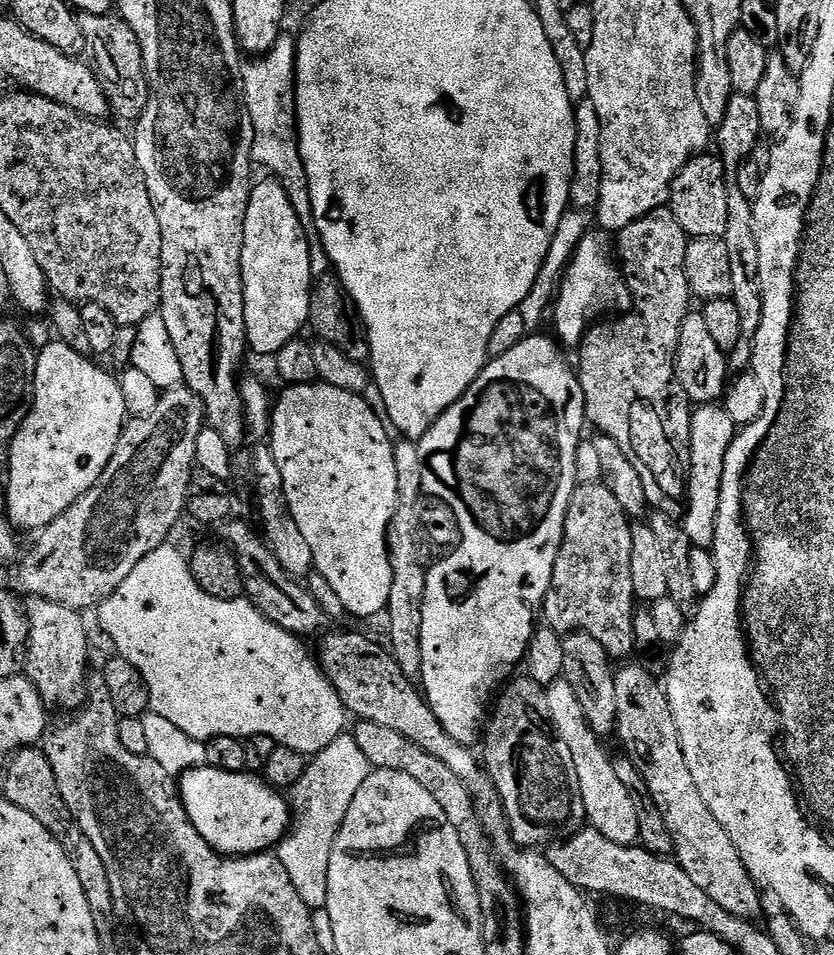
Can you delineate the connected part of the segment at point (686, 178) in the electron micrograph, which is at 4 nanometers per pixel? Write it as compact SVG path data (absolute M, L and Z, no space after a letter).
M697 154L682 166L672 183L670 207L678 226L689 238L719 240L726 234L728 185L724 164L719 155Z

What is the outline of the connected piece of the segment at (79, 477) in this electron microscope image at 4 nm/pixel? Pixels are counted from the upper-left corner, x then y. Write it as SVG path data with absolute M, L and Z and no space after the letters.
M61 342L53 343L39 349L28 417L20 424L12 449L6 453L8 523L16 530L28 527L39 529L74 506L74 502L78 502L78 498L82 498L86 490L98 482L102 470L106 470L126 423L119 379L115 375L112 377L106 369L99 368L95 359L78 354L78 351Z

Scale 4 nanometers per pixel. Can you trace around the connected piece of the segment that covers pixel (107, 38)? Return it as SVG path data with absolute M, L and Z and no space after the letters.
M81 12L78 15L78 26L82 30L87 59L106 94L111 113L120 120L139 120L148 101L148 83L142 62L142 46L138 46L134 30L130 30L128 23L119 14L106 13Z

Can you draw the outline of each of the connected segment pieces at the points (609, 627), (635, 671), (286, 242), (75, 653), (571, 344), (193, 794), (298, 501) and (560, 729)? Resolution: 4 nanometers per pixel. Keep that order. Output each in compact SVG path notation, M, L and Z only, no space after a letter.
M603 482L577 483L568 503L564 537L542 605L542 620L547 627L561 634L590 634L616 662L631 657L636 647L634 618L638 601L630 578L631 533L630 518Z
M628 662L623 666L615 669L616 681L614 682L614 698L618 702L618 710L616 711L616 730L615 735L620 736L620 744L623 755L630 758L630 762L634 762L634 766L638 766L638 774L642 774L642 782L646 782L646 790L650 790L650 794L654 798L654 806L658 806L658 814L662 814L662 822L666 824L666 830L672 839L672 852L676 863L682 866L682 870L686 870L688 877L701 888L704 893L714 902L718 902L718 906L722 906L722 910L726 910L730 914L734 914L743 920L751 920L753 922L761 919L760 910L760 893L758 885L753 880L752 875L748 872L747 866L742 862L742 854L738 854L738 846L734 846L734 842L730 842L730 834L726 834L726 830L722 830L722 822L718 822L718 818L714 818L714 814L710 814L710 806L706 806L706 802L702 802L702 794L698 794L698 785L694 782L694 774L690 774L690 766L686 766L686 758L682 754L682 746L678 738L678 726L674 722L674 714L670 710L670 702L662 687L661 681L657 679L653 673L647 672L638 662Z
M274 178L253 183L242 234L244 334L246 344L260 356L275 357L286 342L297 339L309 323L312 301L312 248L286 190Z
M31 597L26 604L26 675L49 709L72 710L85 699L88 672L88 632L75 608Z
M603 230L587 232L580 245L576 247L568 267L564 269L564 275L554 297L550 320L552 316L552 324L556 327L555 339L565 349L575 349L584 339L584 334L590 325L603 317L600 316L603 312L623 314L629 311L631 306L632 295L620 270L617 257L614 255L614 244L609 233Z
M191 768L179 777L180 800L194 822L194 830L202 834L208 845L223 856L253 856L255 852L275 849L284 839L290 827L290 804L279 791L259 775L243 772L227 772L217 768Z
M323 382L311 384L293 384L283 389L285 392L280 397L275 397L272 410L272 426L270 429L270 447L274 460L282 474L282 486L285 488L286 502L289 503L290 514L294 522L298 522L299 539L304 539L308 552L312 555L314 568L319 571L326 581L330 582L331 589L338 594L339 601L345 608L347 615L376 616L385 611L390 598L390 582L392 581L392 563L388 557L388 525L392 523L392 515L399 504L398 498L398 473L394 471L394 440L388 437L390 428L382 419L381 413L371 408L359 392L338 390L338 386L330 386Z
M564 679L555 680L547 685L544 693L548 707L548 719L552 721L552 731L559 736L566 746L570 746L570 758L574 758L574 774L578 778L578 790L582 794L582 806L587 823L598 834L610 838L610 842L618 842L629 846L635 845L640 838L638 830L638 810L634 810L634 802L626 786L622 786L618 773L612 765L613 757L603 748L601 737L590 730L586 722L586 714L582 714L582 706L574 695L574 688Z

